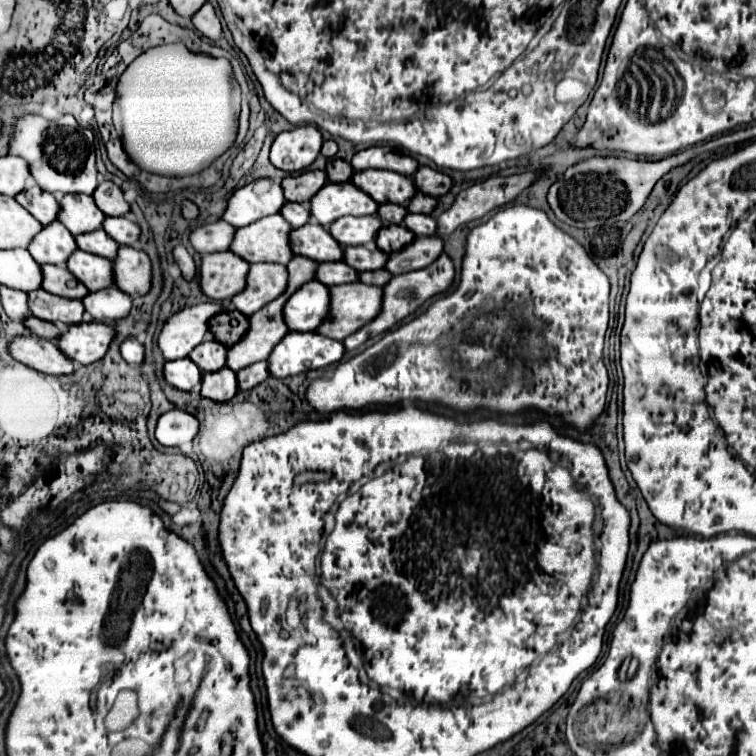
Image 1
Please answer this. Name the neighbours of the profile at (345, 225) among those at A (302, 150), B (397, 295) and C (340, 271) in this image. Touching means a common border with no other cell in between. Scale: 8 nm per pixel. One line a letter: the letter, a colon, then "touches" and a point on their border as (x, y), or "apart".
A: apart
B: apart
C: apart

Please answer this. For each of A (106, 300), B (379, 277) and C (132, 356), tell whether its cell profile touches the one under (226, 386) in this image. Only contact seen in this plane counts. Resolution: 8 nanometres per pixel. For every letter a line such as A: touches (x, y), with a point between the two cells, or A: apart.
A: apart
B: apart
C: apart

